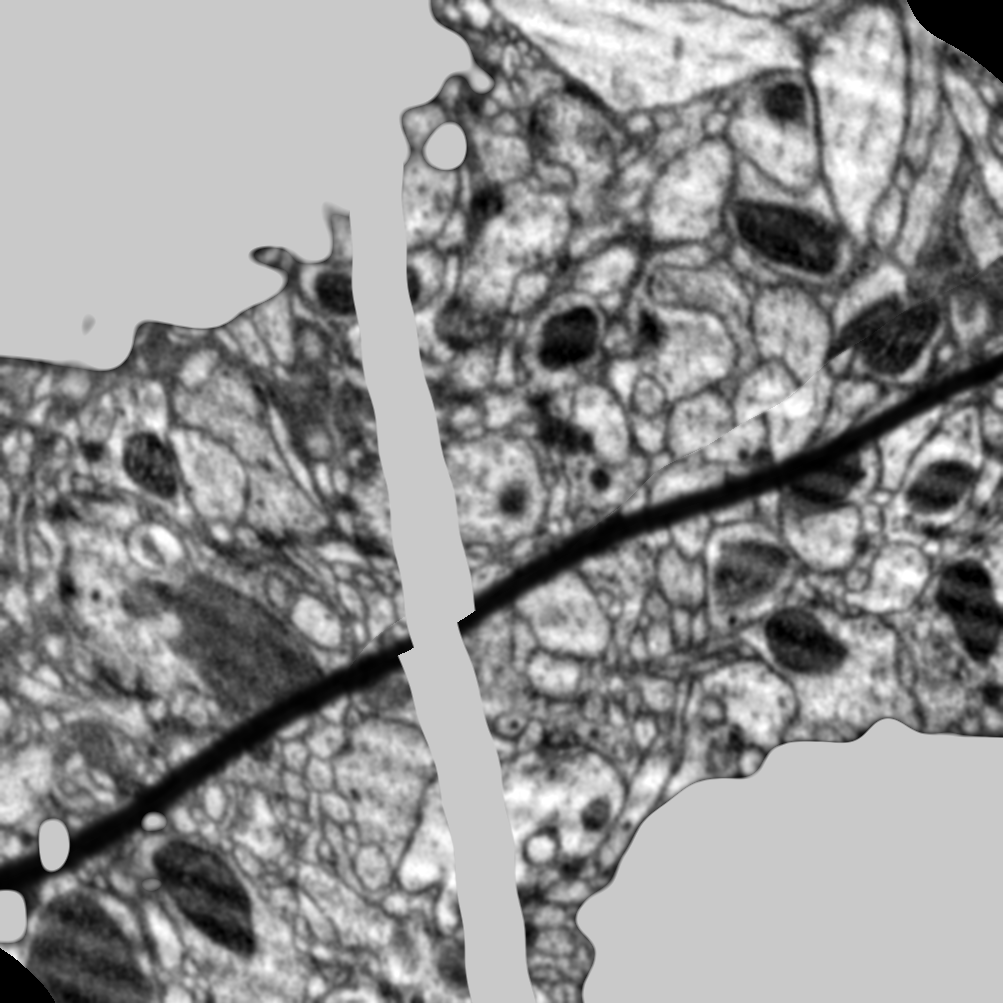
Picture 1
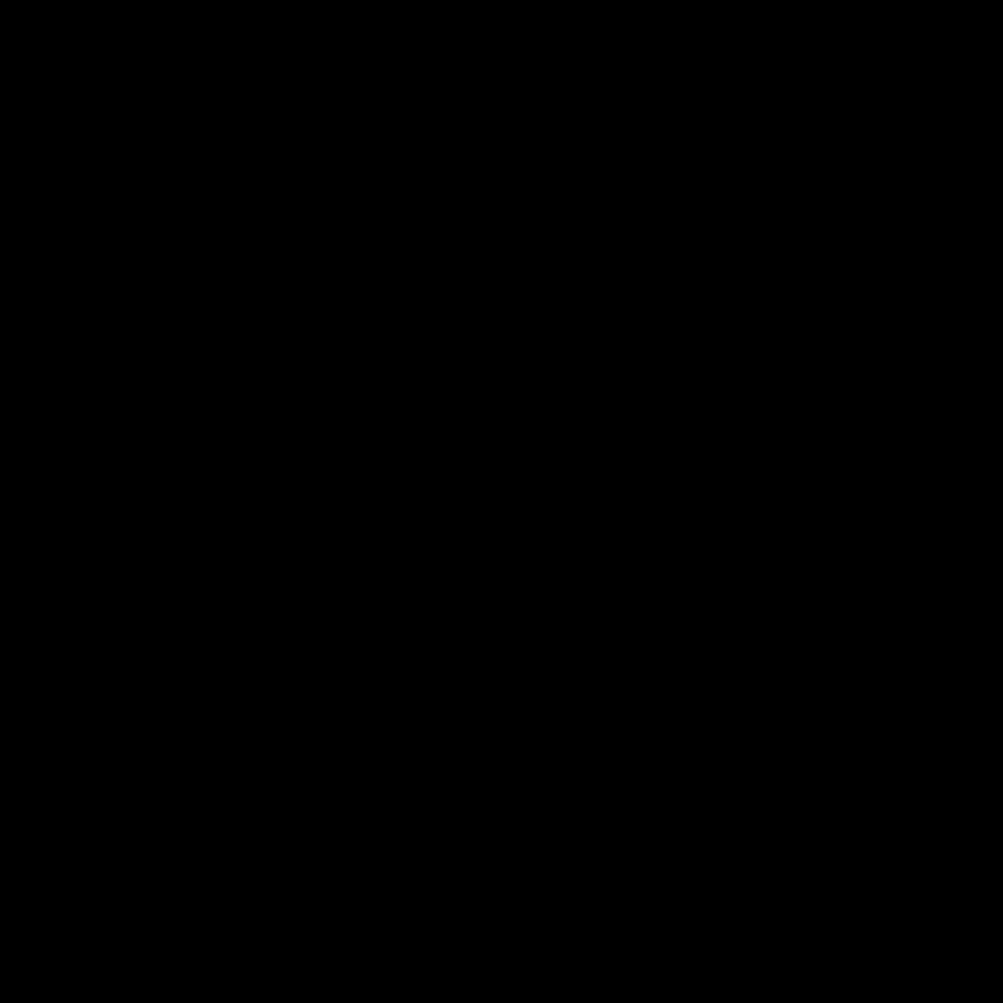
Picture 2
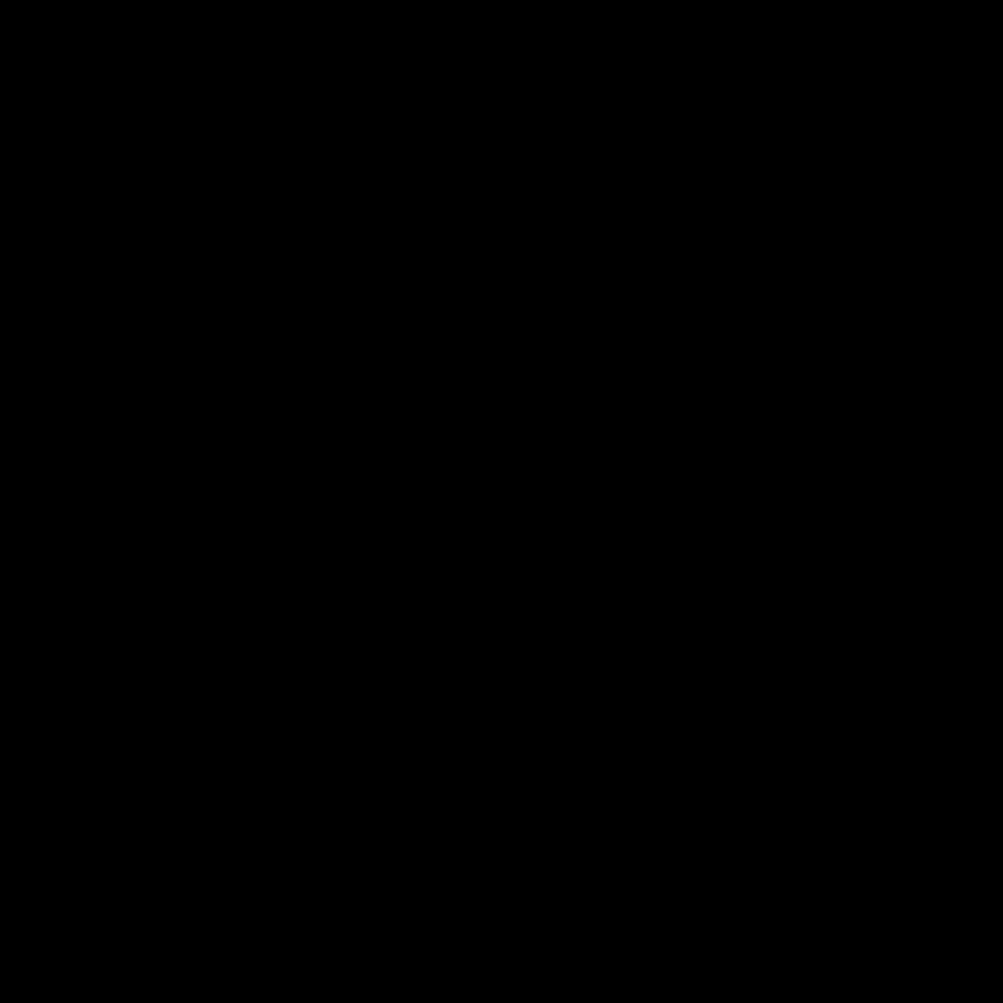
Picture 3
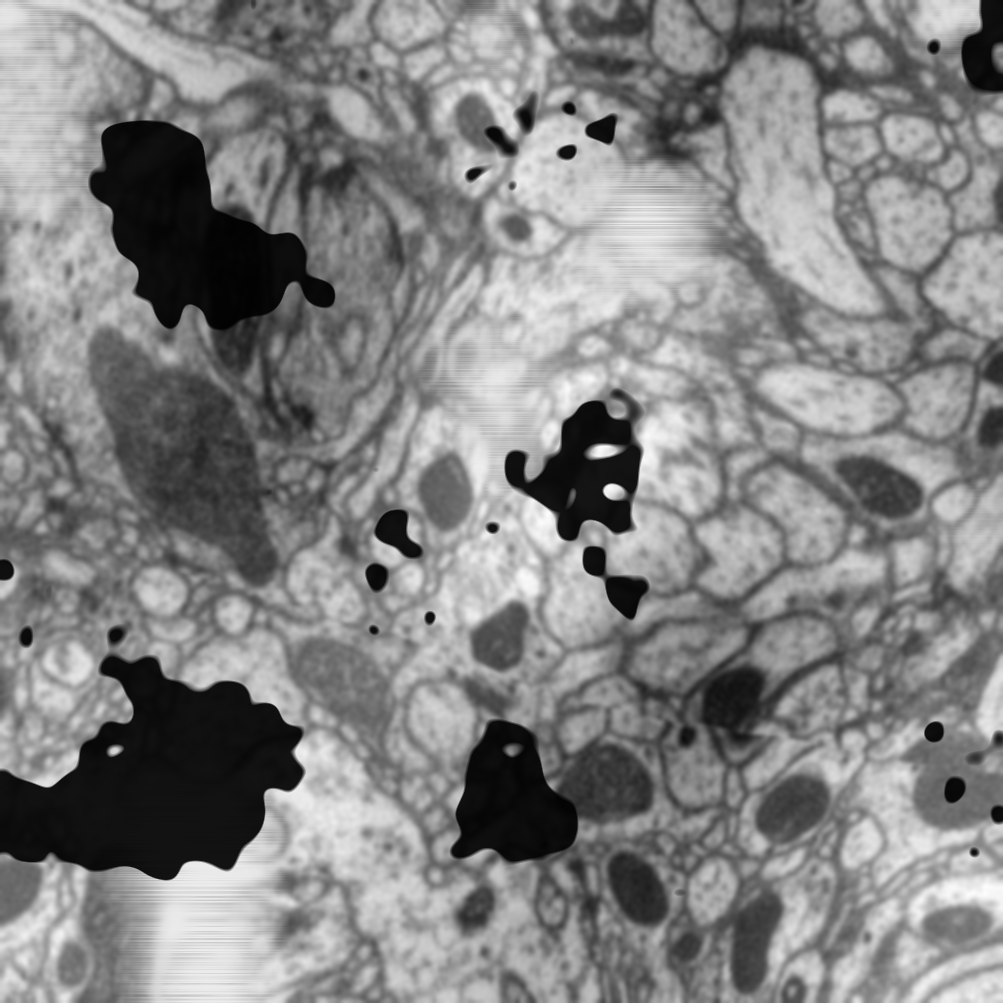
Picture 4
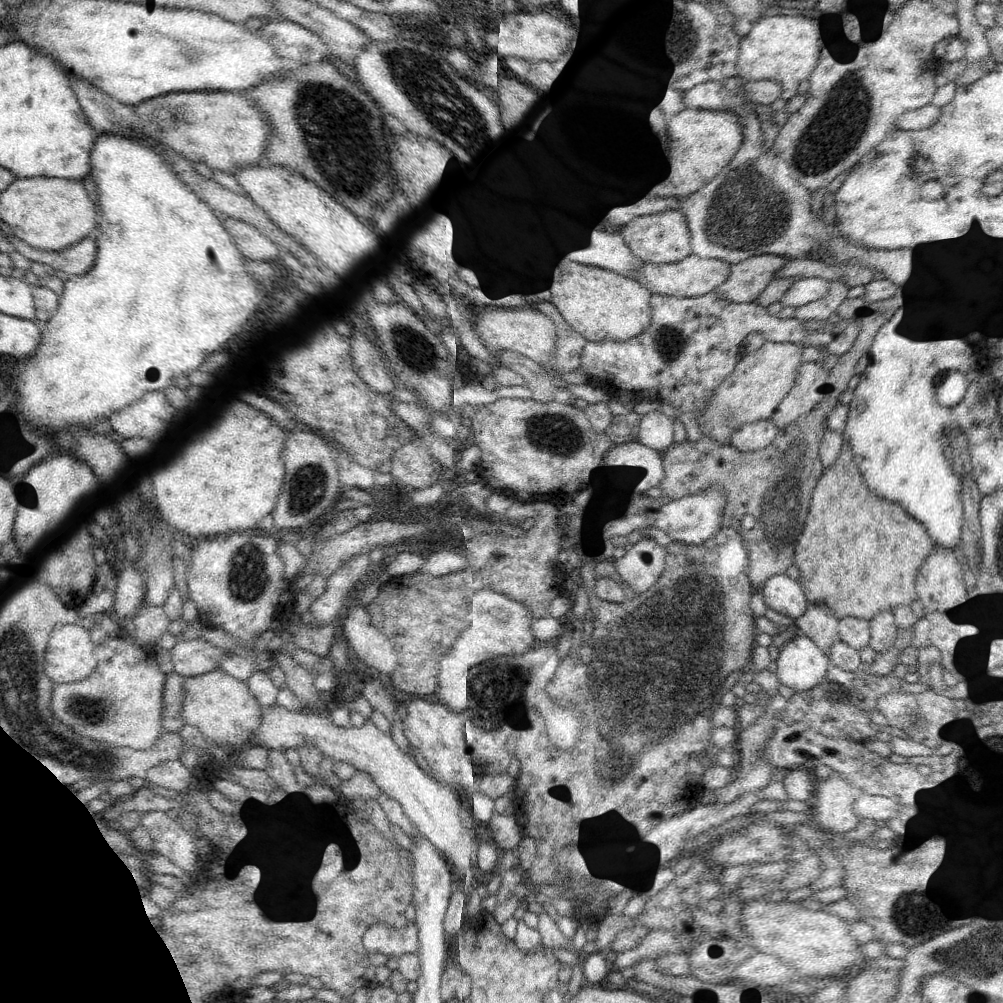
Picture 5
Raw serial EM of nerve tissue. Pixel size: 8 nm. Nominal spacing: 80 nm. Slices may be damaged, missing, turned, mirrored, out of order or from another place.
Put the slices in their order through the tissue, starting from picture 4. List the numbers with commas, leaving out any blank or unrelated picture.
4, 5, 1

